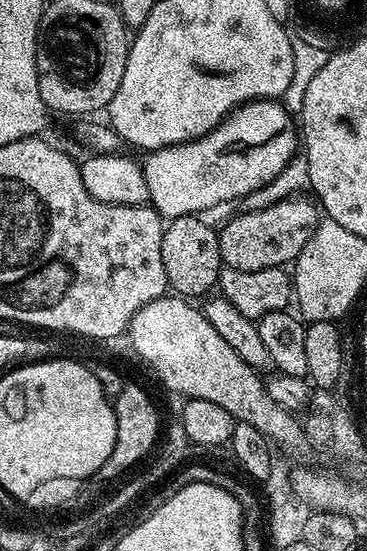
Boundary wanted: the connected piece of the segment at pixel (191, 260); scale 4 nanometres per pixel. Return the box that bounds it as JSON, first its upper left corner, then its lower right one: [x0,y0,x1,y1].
[162,215,222,298]

